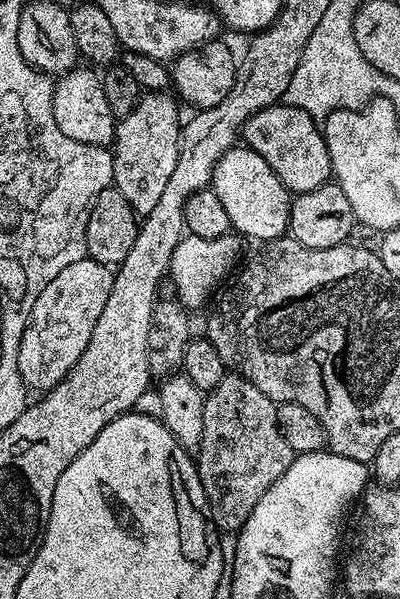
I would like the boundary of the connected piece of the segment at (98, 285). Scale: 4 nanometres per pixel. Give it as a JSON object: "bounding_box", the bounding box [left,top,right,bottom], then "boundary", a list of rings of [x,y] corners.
{"bounding_box":[19,257,114,392],"boundary":[[[91,257],[75,260],[75,264],[67,264],[43,292],[35,300],[29,313],[29,323],[23,332],[23,340],[19,344],[19,376],[24,380],[30,391],[44,392],[53,390],[55,384],[75,368],[79,356],[83,356],[83,348],[87,348],[87,340],[91,340],[91,332],[95,332],[95,320],[103,312],[103,304],[107,304],[107,296],[111,296],[111,284],[114,271],[108,266],[99,264]]]}

